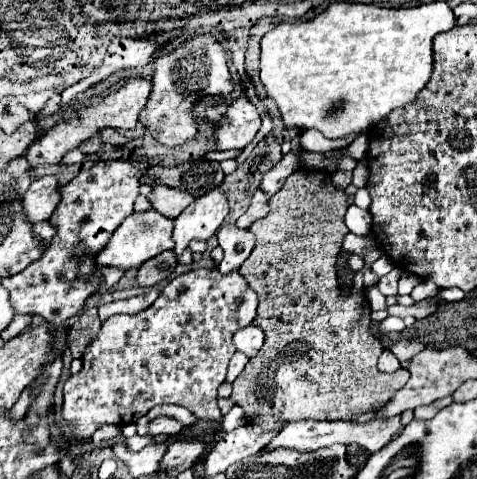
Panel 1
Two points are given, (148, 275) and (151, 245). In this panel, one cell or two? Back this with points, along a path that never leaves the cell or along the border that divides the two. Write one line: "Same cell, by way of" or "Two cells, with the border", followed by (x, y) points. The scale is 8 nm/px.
Two cells, with the border (139, 268), (146, 261), (149, 261), (150, 259), (157, 257), (158, 255), (160, 255), (160, 253), (163, 253), (168, 249), (173, 250)

